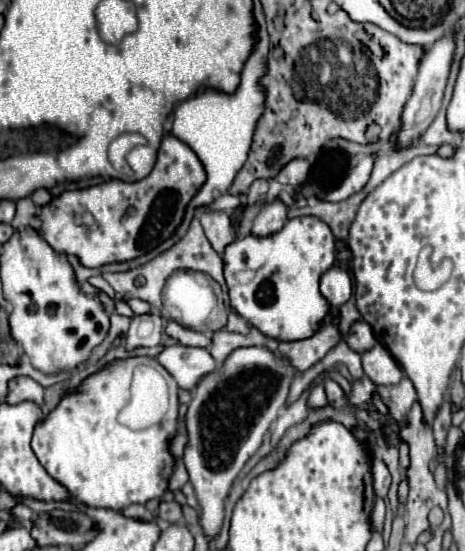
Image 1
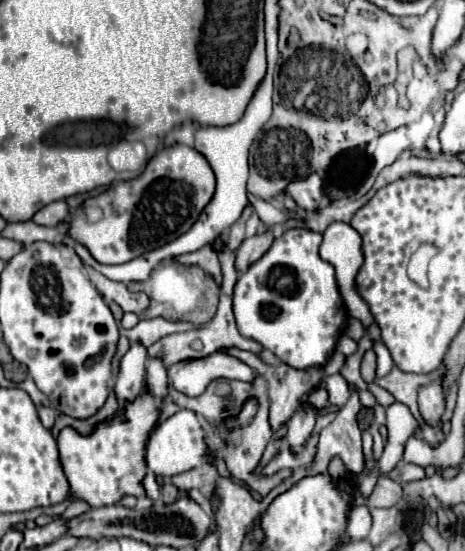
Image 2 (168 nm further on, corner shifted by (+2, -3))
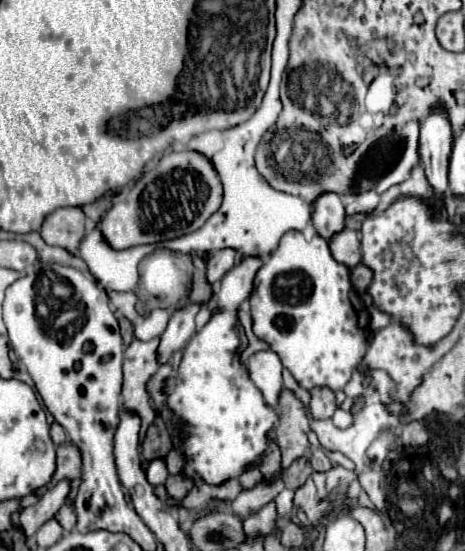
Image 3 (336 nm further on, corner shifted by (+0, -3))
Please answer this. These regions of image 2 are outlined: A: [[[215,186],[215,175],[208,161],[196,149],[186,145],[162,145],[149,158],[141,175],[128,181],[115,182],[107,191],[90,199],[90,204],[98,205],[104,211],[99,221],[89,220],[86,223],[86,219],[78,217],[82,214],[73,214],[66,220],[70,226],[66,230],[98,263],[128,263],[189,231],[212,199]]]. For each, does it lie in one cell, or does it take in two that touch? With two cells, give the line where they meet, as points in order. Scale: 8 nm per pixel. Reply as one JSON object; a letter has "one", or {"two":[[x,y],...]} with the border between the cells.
{"A":"one"}

